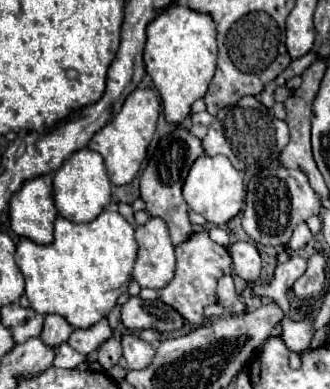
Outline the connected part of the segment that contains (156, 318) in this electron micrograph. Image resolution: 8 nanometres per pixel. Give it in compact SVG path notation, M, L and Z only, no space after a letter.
M133 296L123 304L121 322L127 330L155 328L159 332L175 332L185 328L183 318L173 308L161 300L143 300L139 296Z

